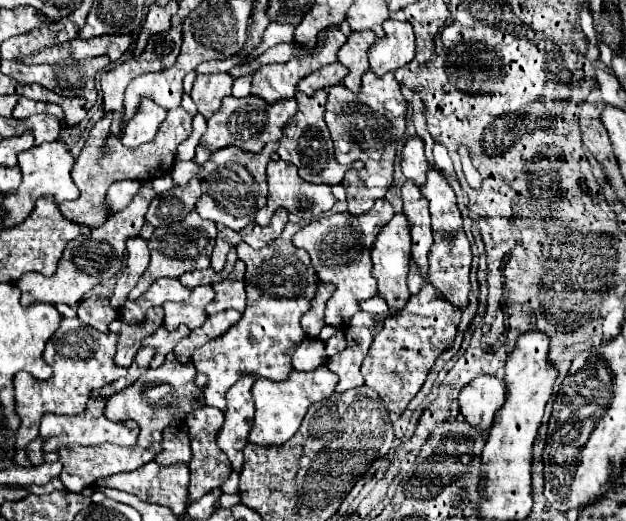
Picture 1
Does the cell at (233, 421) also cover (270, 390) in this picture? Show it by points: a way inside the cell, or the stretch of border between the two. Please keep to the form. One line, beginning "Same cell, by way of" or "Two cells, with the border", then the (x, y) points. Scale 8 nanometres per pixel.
Two cells, with the border (249, 442), (248, 437), (255, 417), (252, 387), (255, 380), (259, 378)

